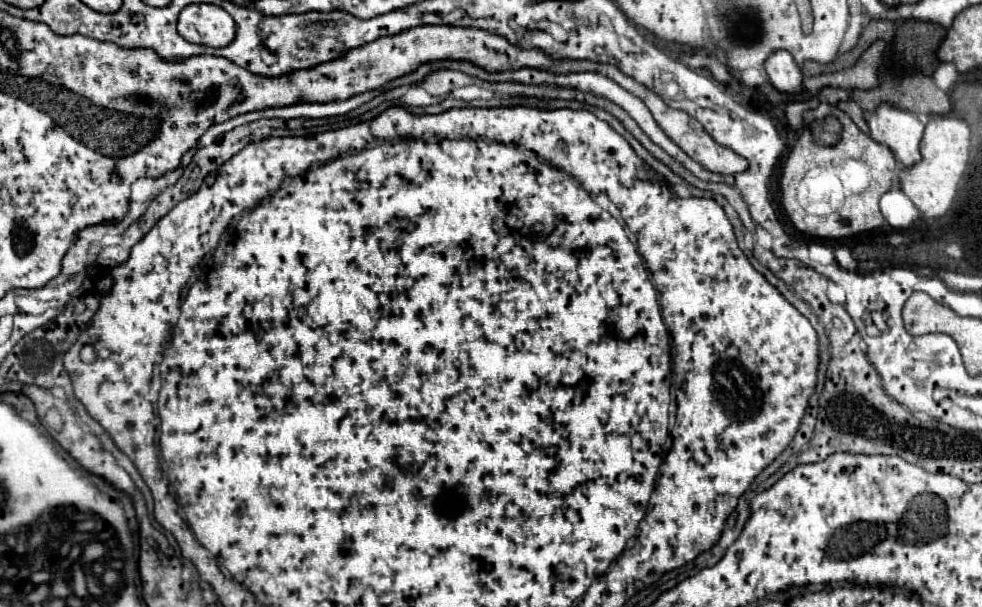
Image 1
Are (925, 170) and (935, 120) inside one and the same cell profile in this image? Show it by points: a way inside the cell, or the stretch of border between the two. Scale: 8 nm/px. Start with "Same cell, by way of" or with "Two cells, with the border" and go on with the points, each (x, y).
Same cell, by way of (941, 147)

